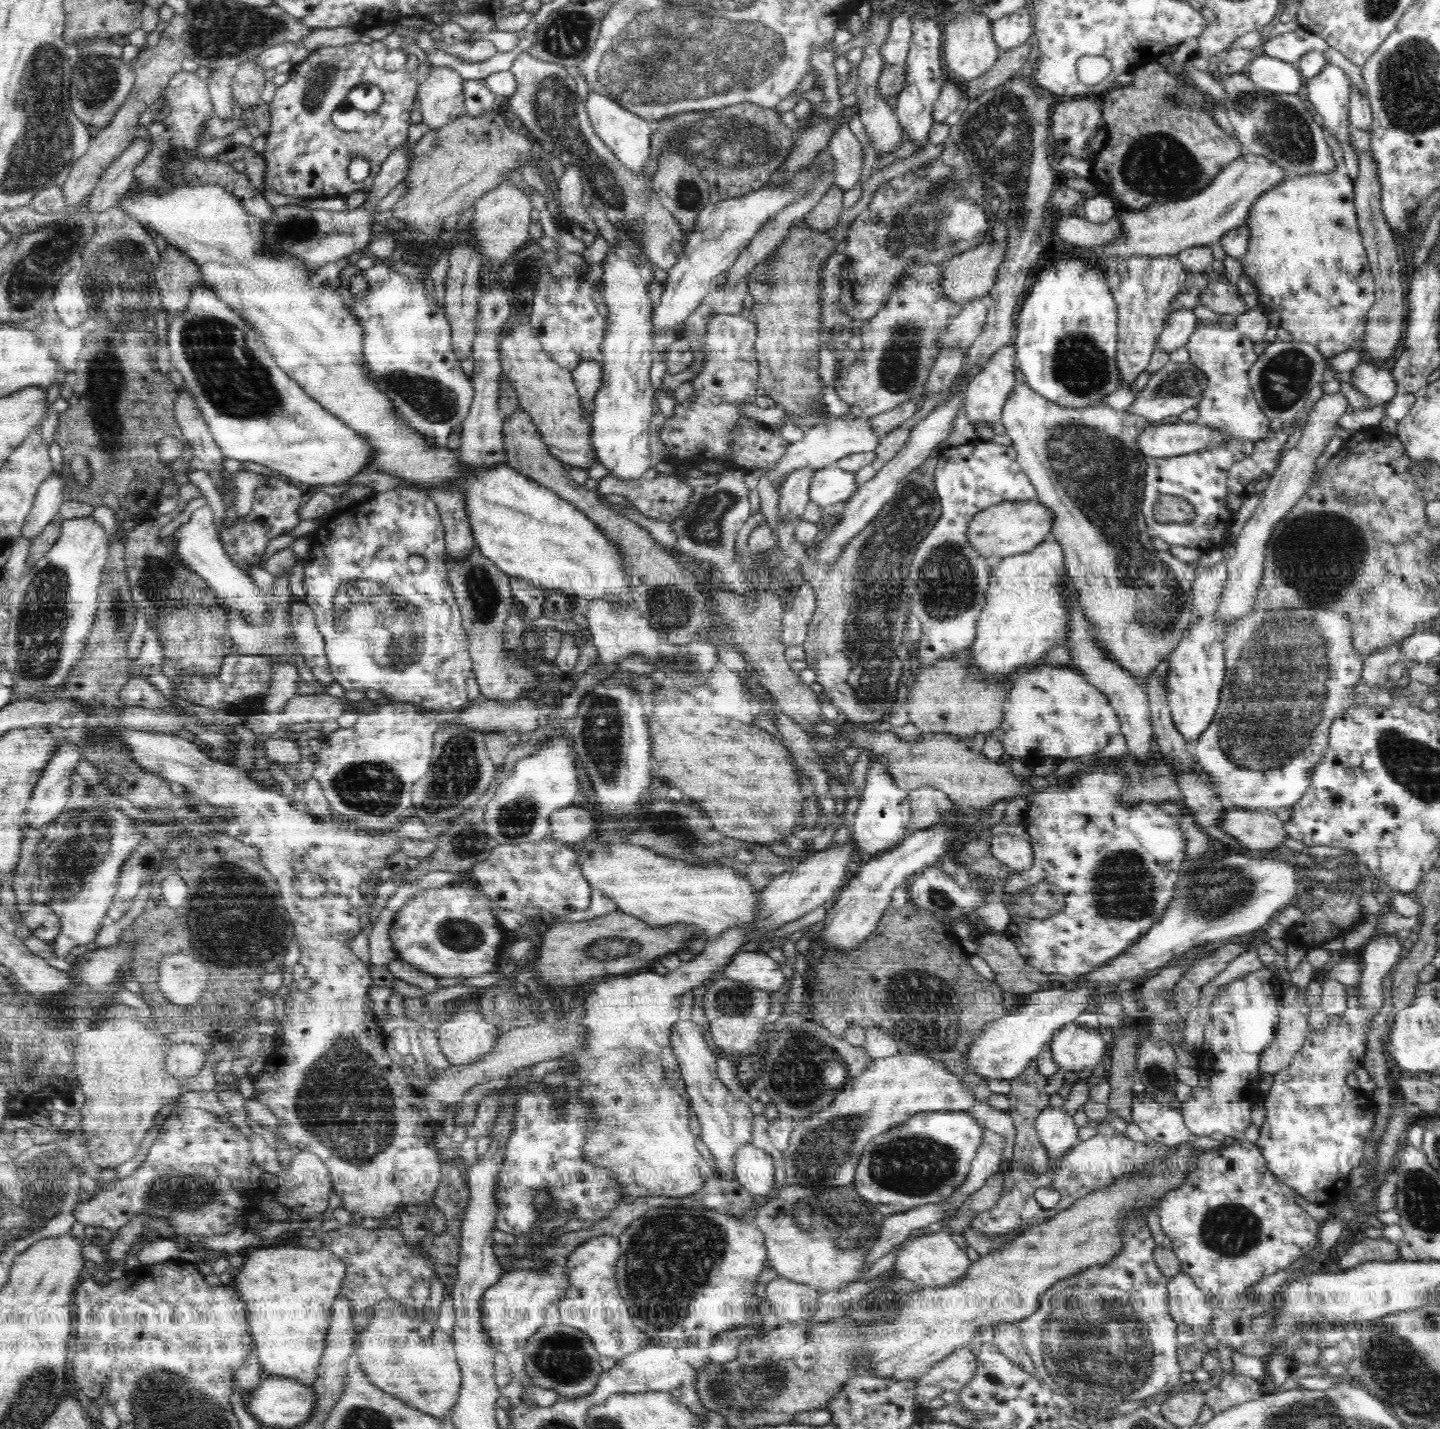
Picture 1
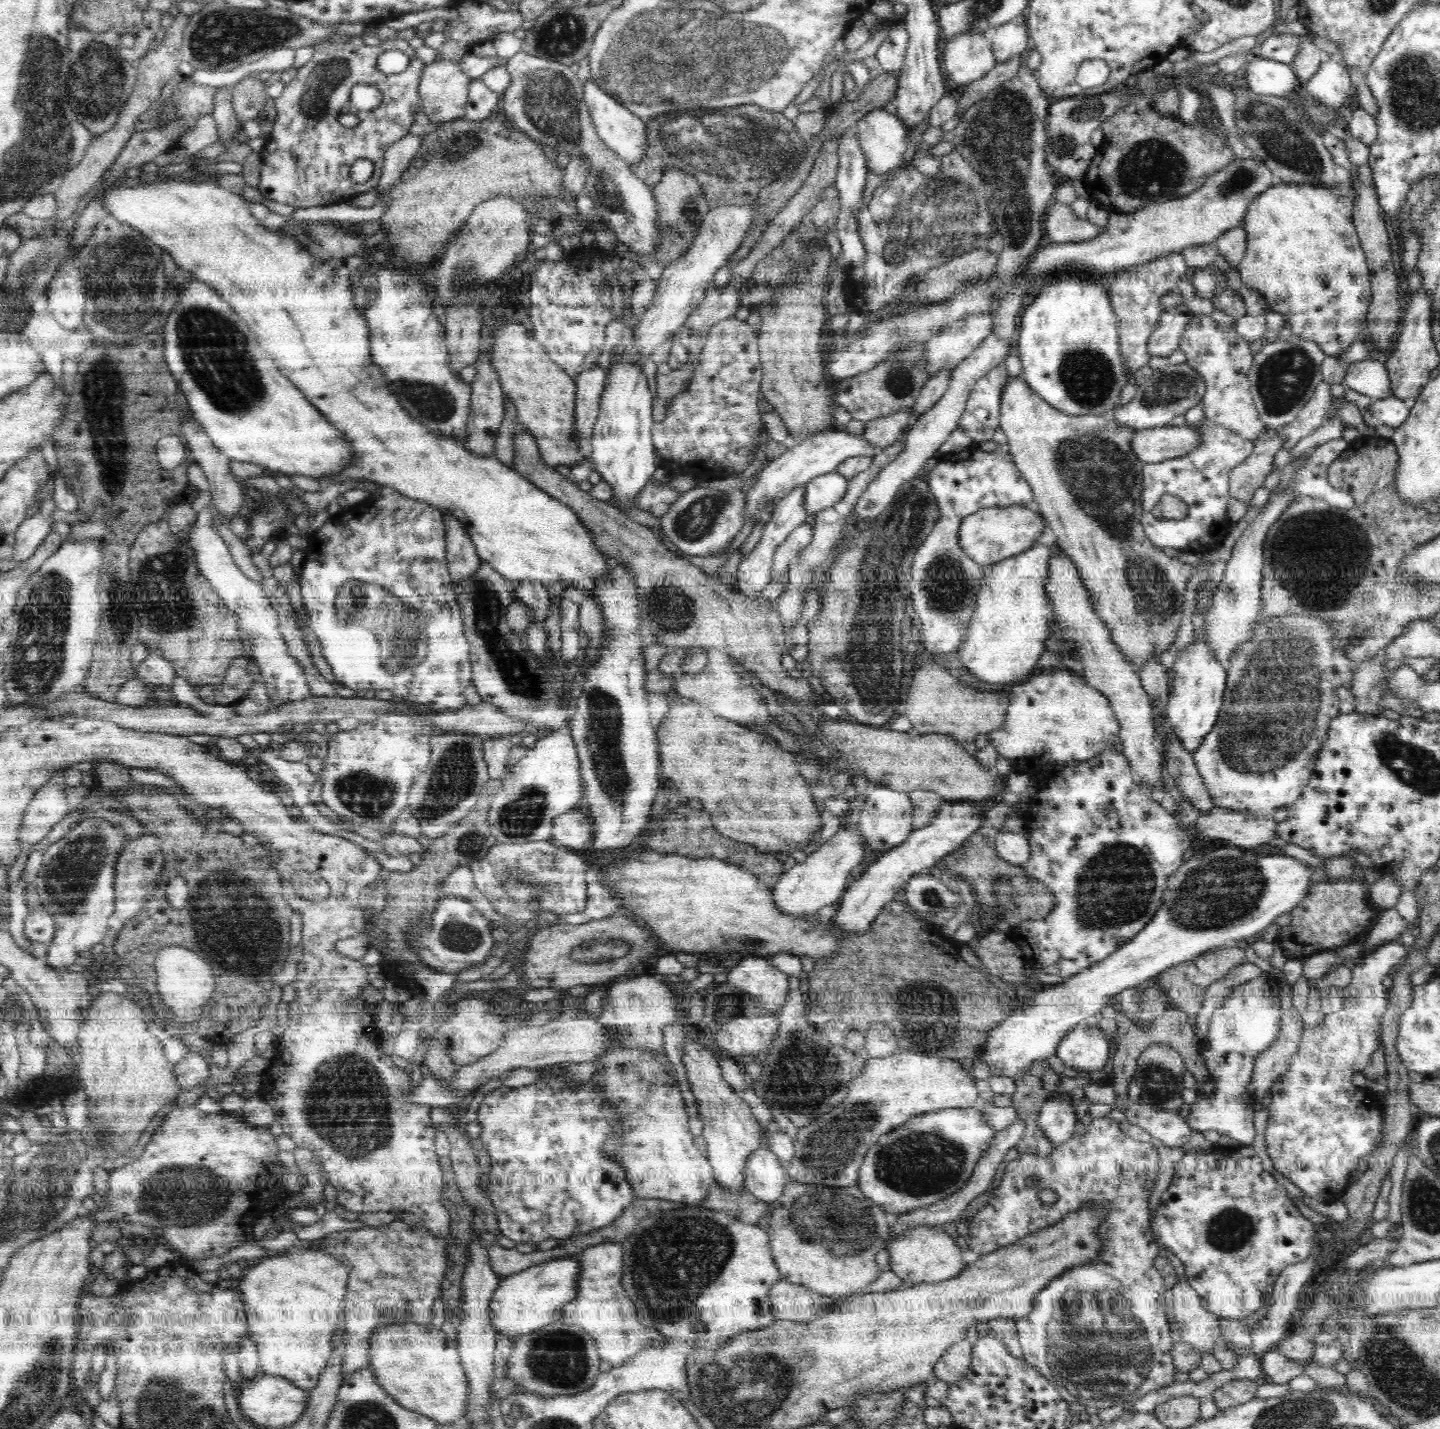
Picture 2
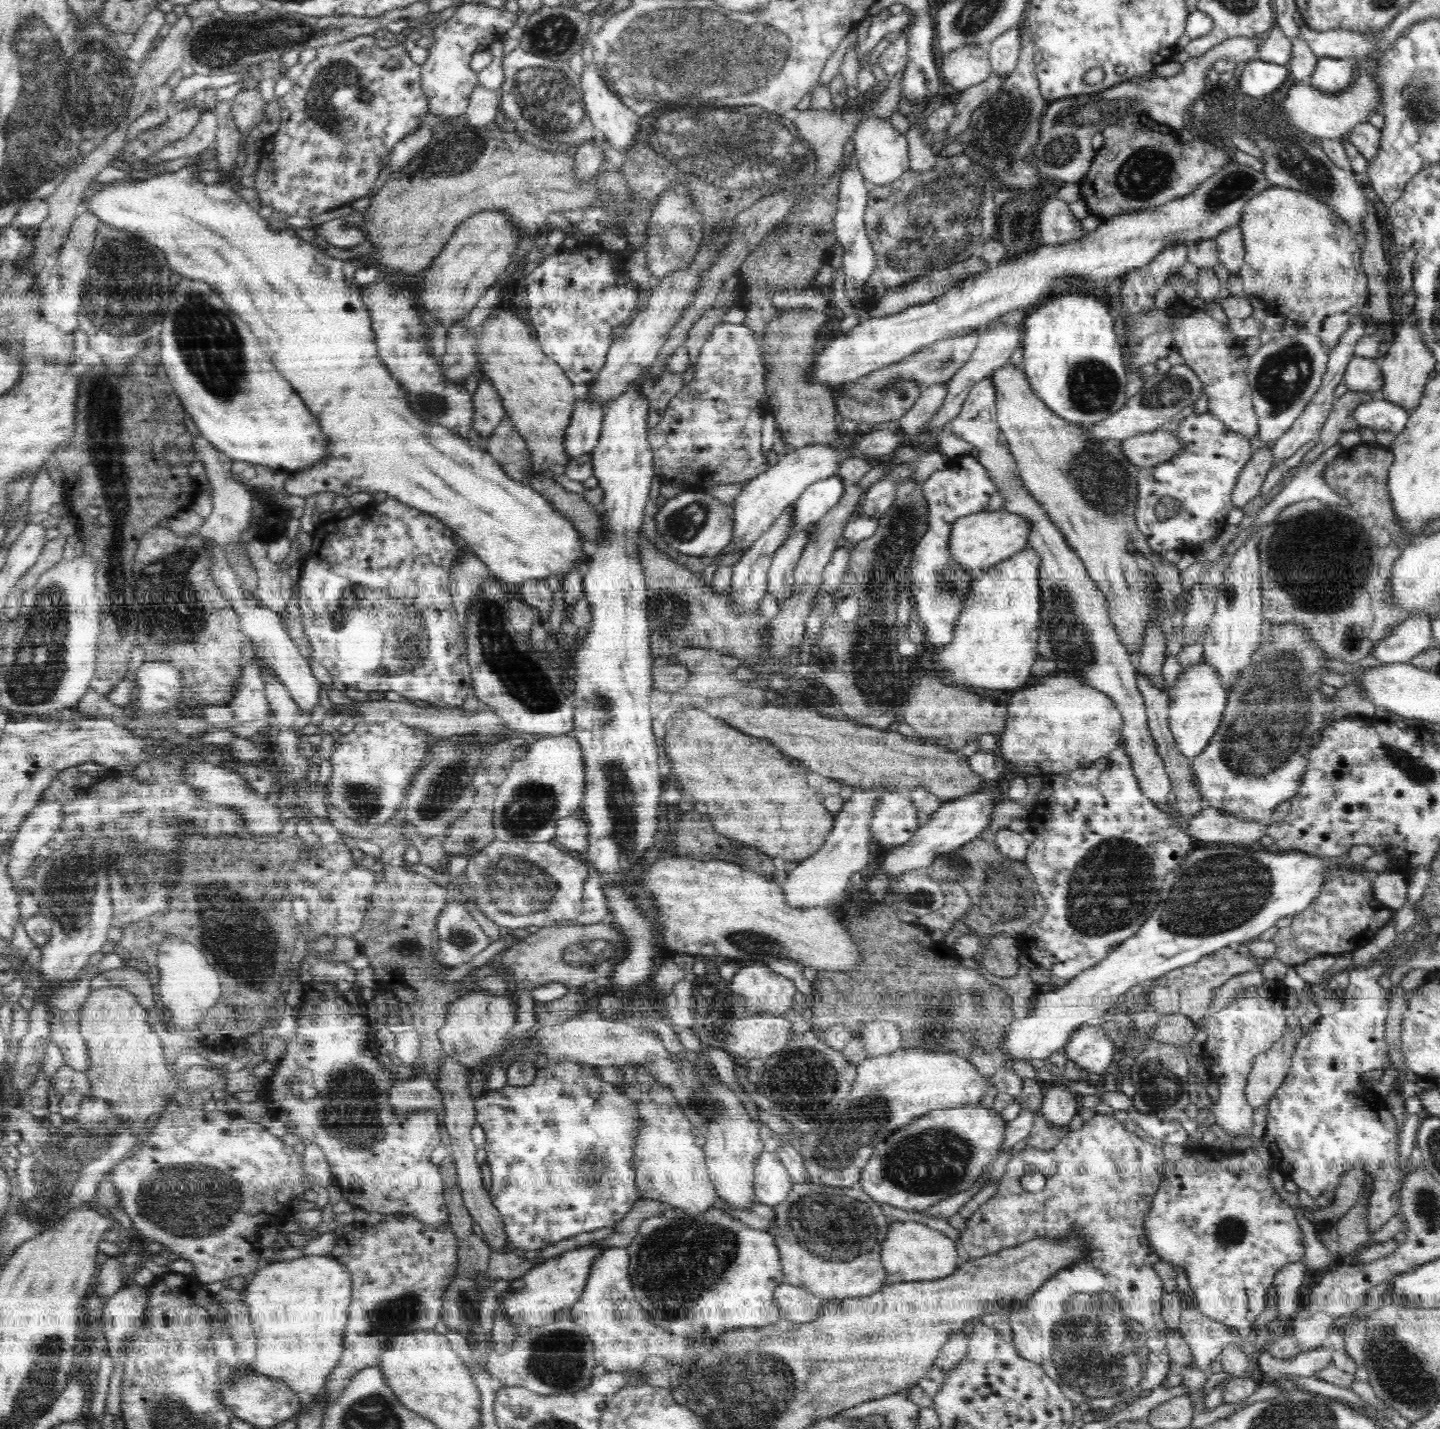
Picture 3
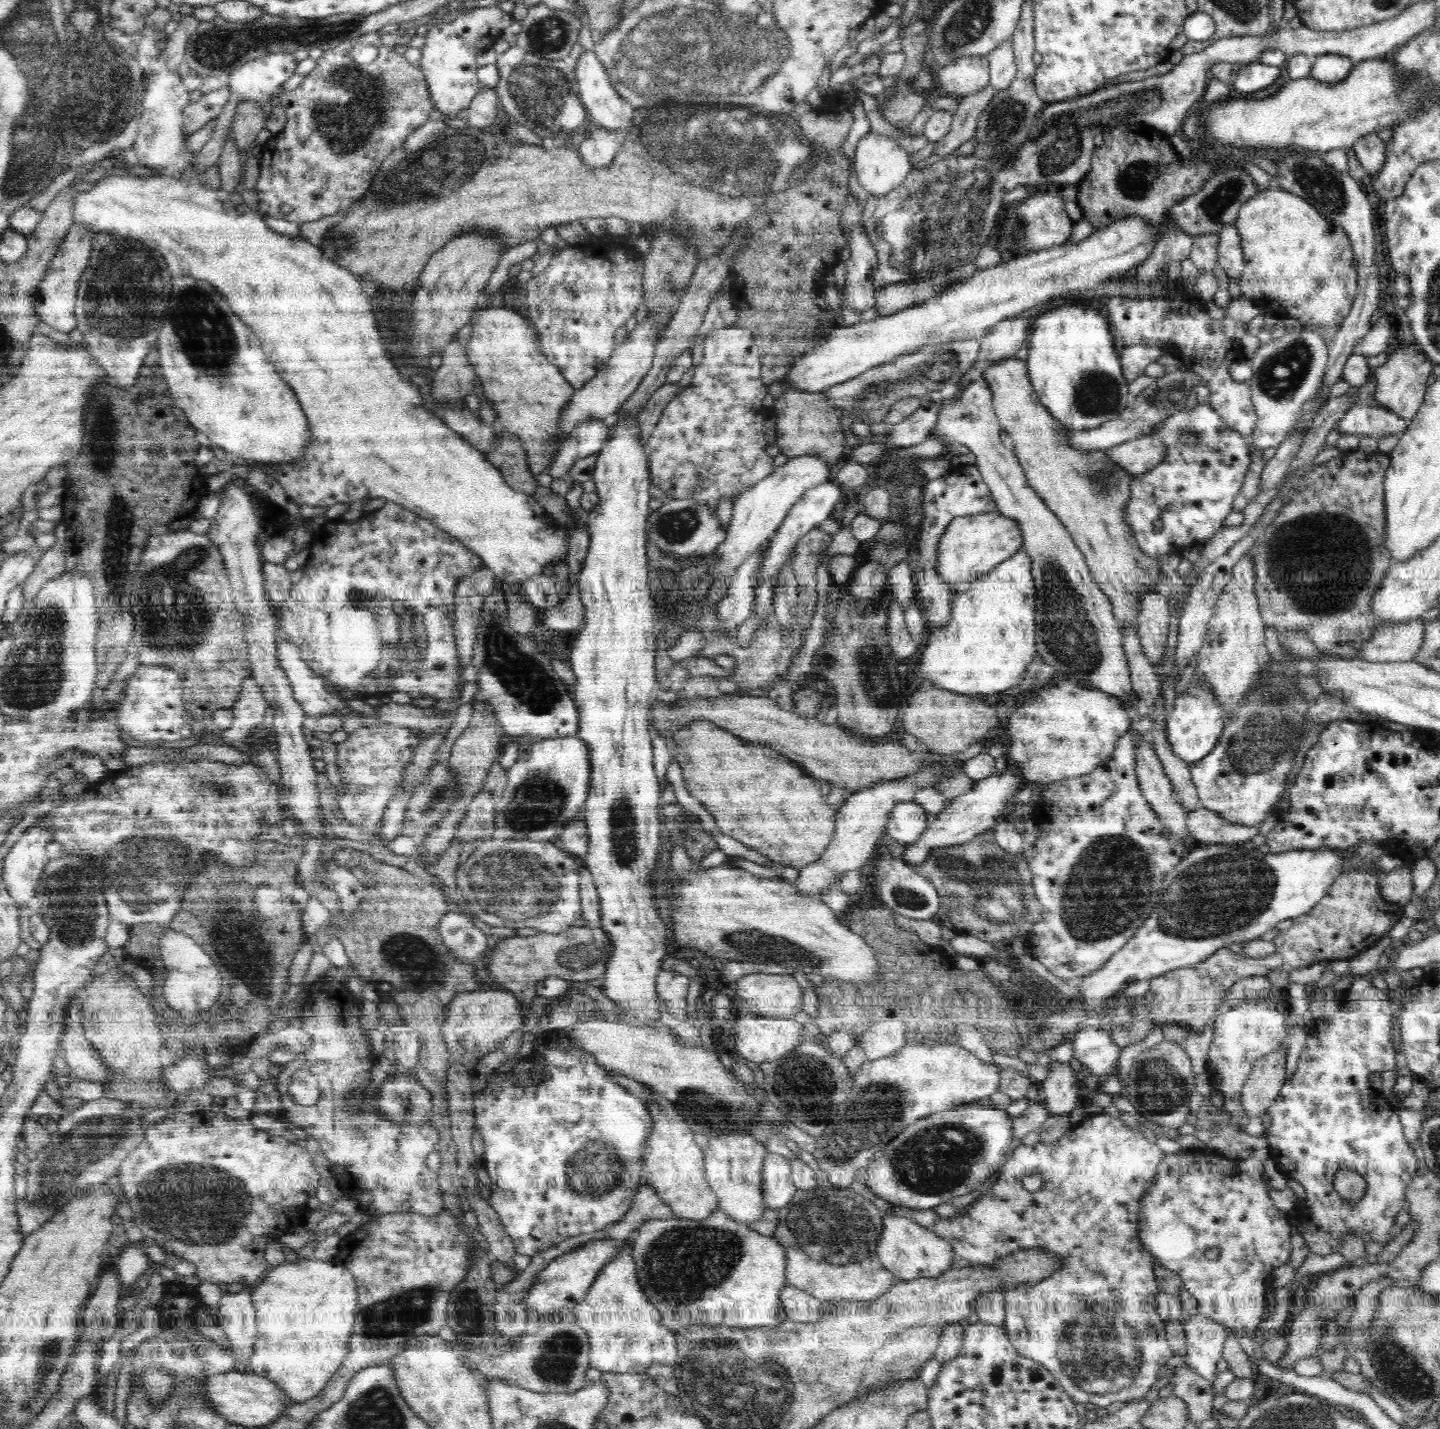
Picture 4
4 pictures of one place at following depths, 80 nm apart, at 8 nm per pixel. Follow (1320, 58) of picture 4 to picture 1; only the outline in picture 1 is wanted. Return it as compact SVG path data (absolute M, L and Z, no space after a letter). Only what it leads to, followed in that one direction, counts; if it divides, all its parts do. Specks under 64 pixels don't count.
M1328 63L1319 73L1318 76L1307 81L1306 90L1308 91L1308 99L1313 107L1318 119L1325 128L1330 129L1344 151L1343 169L1348 173L1348 176L1354 180L1359 171L1359 160L1357 152L1354 152L1352 145L1349 143L1349 100L1351 94L1351 80L1347 74L1338 66Z

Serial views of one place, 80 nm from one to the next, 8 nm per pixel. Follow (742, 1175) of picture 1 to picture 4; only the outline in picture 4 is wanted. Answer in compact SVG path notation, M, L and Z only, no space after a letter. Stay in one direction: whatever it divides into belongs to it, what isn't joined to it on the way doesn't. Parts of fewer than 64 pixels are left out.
M775 1153L764 1156L761 1190L768 1209L784 1208L794 1198L797 1189L792 1180L790 1159Z

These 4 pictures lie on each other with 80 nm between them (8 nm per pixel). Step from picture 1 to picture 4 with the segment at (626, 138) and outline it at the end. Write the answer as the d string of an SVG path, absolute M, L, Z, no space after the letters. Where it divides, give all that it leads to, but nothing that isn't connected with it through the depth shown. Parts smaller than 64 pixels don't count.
M583 50L576 60L574 67L576 81L578 81L578 95L580 101L585 107L586 114L591 122L597 126L604 127L610 131L626 134L627 128L631 125L631 118L634 116L634 108L618 92L616 92L611 79L608 77L608 71L596 57L596 51Z

